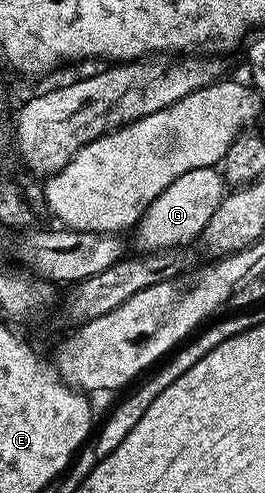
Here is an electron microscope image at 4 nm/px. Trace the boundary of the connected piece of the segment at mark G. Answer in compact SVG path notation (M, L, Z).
M215 166L194 168L190 172L182 172L166 192L162 192L141 214L134 226L136 242L144 252L154 250L170 250L183 247L183 242L192 242L201 237L218 204L222 204L226 193L223 173Z

